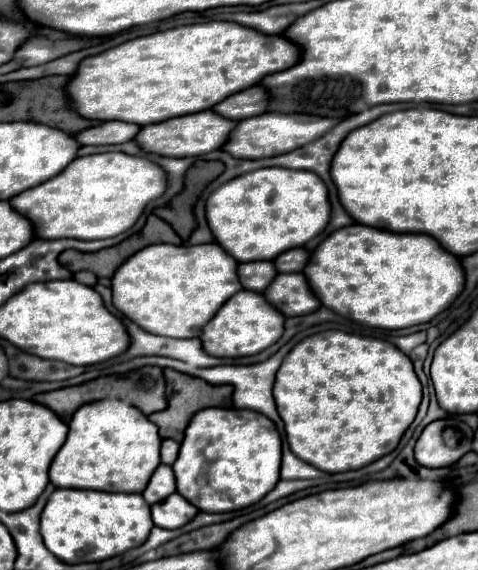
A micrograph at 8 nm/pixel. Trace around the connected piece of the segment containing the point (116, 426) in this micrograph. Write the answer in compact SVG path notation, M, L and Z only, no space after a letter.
M102 399L82 405L70 421L66 443L56 453L50 465L50 483L54 487L70 489L96 489L96 491L118 491L118 493L142 493L152 477L152 471L160 465L160 435L158 427L146 419L142 411L120 399Z

